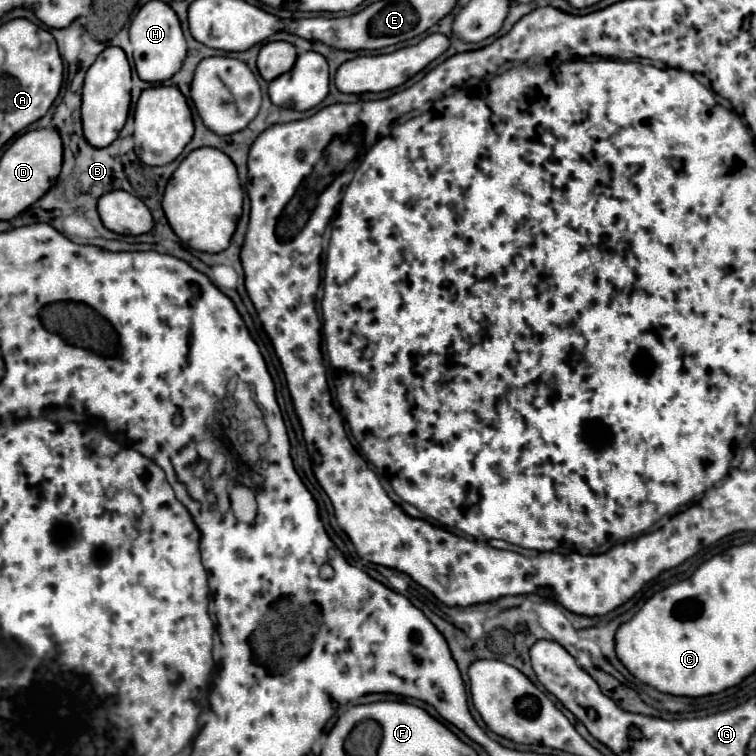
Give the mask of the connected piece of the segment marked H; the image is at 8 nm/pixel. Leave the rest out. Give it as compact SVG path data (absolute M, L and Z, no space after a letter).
M150 1L138 11L130 23L130 43L134 47L134 67L142 81L166 81L180 71L186 59L186 39L178 15L164 1Z

